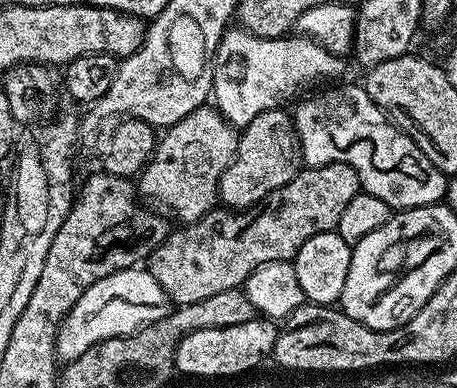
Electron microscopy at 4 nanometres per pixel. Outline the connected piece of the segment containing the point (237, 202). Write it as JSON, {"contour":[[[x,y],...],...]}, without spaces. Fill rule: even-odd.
{"contour":[[[284,107],[267,110],[259,114],[250,124],[243,128],[240,133],[237,149],[233,155],[233,161],[227,166],[225,173],[221,175],[221,187],[219,189],[219,200],[224,207],[230,210],[244,210],[260,204],[275,190],[287,186],[296,178],[298,172],[302,171],[303,161],[301,159],[301,144],[297,141],[297,127],[293,125],[292,115]]]}

